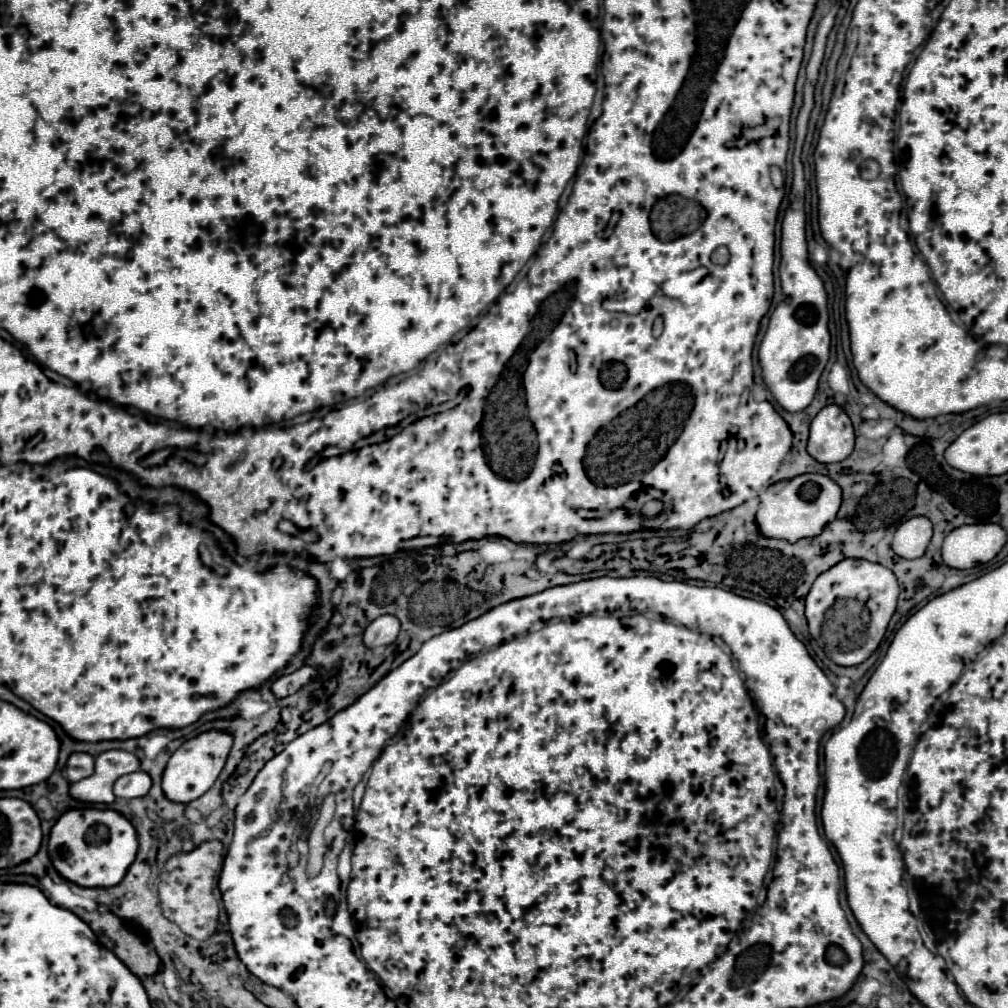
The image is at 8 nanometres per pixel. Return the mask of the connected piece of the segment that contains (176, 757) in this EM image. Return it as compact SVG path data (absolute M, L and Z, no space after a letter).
M205 732L199 734L197 738L185 742L179 750L175 750L175 754L169 758L165 774L163 774L163 792L167 796L167 800L175 802L175 804L189 804L193 800L197 800L199 796L203 796L213 782L217 780L217 776L221 774L227 754L231 750L233 738L225 732Z

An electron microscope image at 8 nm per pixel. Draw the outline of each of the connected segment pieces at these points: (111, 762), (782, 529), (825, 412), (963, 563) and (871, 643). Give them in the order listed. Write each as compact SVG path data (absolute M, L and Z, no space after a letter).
M107 750L95 758L95 774L73 782L69 794L73 800L85 804L113 804L113 782L119 776L139 770L139 758L125 750Z
M801 474L789 480L781 480L765 490L765 496L755 514L759 532L765 538L779 538L797 542L801 538L819 536L821 530L835 520L841 506L841 488L823 474Z
M825 406L809 426L807 452L823 464L841 462L853 450L855 434L849 416L841 406Z
M999 524L959 526L943 542L943 562L949 568L973 568L993 560L1005 546L1007 534Z
M847 558L839 564L835 564L831 570L823 572L815 580L815 584L813 584L813 588L807 596L807 604L805 604L805 614L807 614L807 620L809 620L809 632L817 642L821 642L819 627L822 627L824 614L831 607L831 602L835 602L838 598L857 598L859 602L863 602L871 612L867 642L863 644L863 648L853 650L853 652L833 652L833 654L829 654L829 658L839 666L857 666L857 664L865 662L877 650L879 642L883 640L887 624L889 624L889 620L891 620L891 616L897 608L897 596L899 596L899 584L897 584L897 578L891 570L887 570L881 564L869 562L869 560Z

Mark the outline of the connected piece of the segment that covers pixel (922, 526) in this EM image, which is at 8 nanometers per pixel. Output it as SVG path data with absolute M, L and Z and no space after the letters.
M915 516L897 527L891 548L901 558L907 558L907 560L921 558L927 550L931 534L933 534L931 522L923 516Z

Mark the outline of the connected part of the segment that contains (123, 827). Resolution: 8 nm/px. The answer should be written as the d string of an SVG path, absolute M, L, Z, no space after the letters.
M69 810L51 828L49 858L55 870L83 888L109 888L123 880L137 854L137 832L133 824L115 810Z

